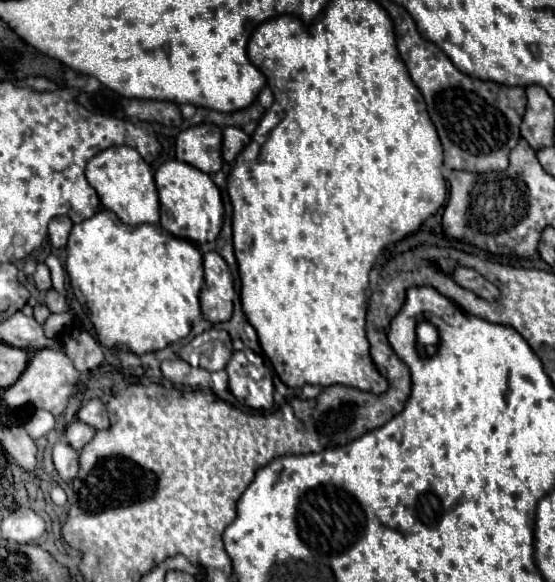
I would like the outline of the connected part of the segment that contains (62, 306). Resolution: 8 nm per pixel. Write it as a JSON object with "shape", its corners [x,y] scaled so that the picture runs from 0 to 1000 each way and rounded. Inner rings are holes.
{"shape":[[[88,497],[81,507],[81,524],[88,527],[92,538],[114,538],[121,534],[121,521],[117,510],[110,510],[106,503],[99,503],[99,497]]]}

